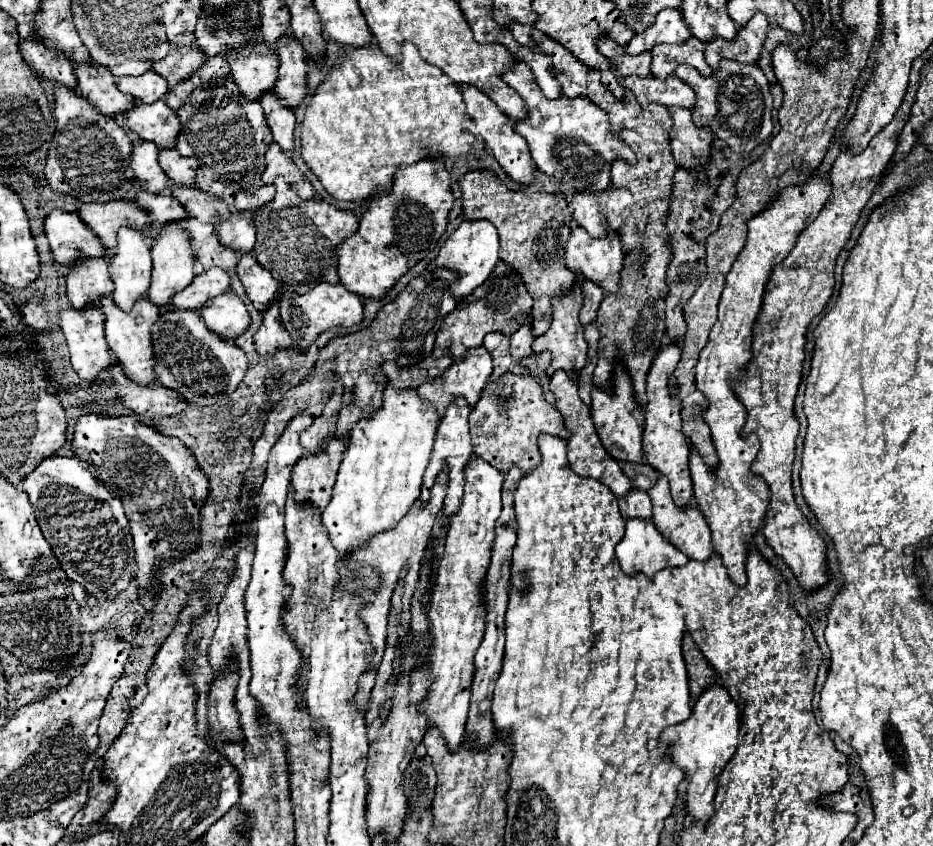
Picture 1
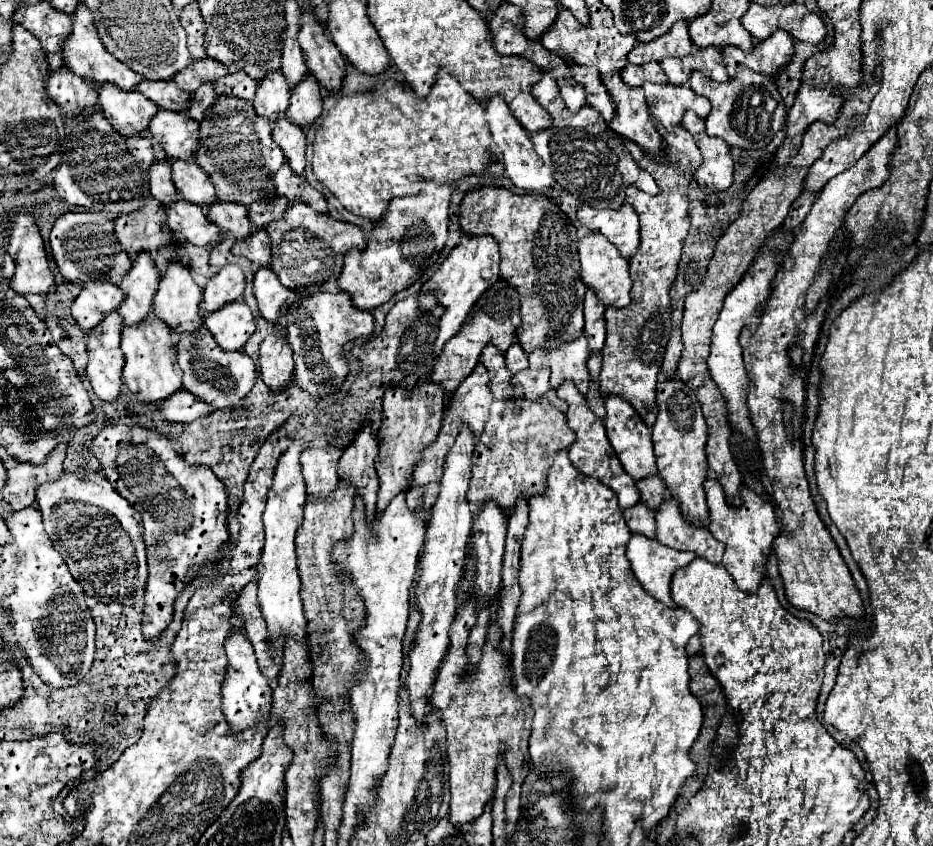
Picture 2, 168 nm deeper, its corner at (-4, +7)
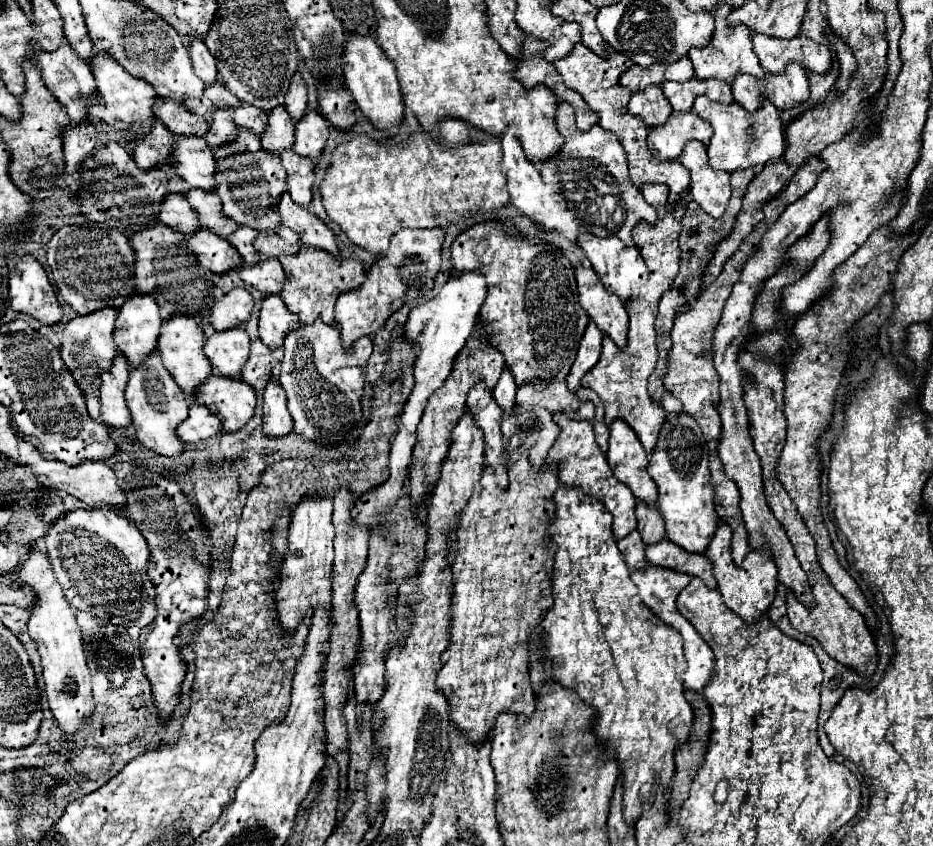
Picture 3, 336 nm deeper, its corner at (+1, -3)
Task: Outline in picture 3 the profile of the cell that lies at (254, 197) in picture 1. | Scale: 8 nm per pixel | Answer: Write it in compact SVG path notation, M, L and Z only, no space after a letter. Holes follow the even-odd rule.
M277 227L273 235L259 235L257 237L257 251L265 257L281 257L281 255L297 255L299 253L299 239L289 231L289 227Z

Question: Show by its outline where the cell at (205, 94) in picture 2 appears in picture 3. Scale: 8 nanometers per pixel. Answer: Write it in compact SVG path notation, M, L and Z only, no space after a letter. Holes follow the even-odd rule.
M215 111L211 115L211 129L209 135L205 135L209 147L221 147L227 143L233 143L233 139L237 137L237 125L233 123L233 117L229 115L229 111Z

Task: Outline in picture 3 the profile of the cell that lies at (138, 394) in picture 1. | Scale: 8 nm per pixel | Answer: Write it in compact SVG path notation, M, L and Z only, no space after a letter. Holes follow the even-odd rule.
M193 403L189 409L189 417L185 419L185 423L181 423L181 427L177 427L177 435L183 443L195 445L209 437L215 437L221 429L223 425L221 419L217 419L217 415L213 415L207 407Z

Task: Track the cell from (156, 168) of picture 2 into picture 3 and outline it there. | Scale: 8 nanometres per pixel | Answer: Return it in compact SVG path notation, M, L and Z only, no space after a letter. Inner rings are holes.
M169 195L169 199L165 199L165 203L161 203L161 213L159 213L159 221L165 223L167 227L171 227L173 231L191 235L195 231L199 231L199 219L197 213L191 209L189 201L183 195Z

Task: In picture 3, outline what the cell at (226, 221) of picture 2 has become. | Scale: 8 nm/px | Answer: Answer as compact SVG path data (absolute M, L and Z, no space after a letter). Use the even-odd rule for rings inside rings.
M239 227L233 235L229 235L229 243L239 251L239 255L245 259L245 263L247 265L255 265L255 263L259 263L261 261L261 257L257 255L257 251L255 251L255 247L253 247L253 243L255 243L255 239L257 239L257 231L253 231L253 229L249 229L249 227Z

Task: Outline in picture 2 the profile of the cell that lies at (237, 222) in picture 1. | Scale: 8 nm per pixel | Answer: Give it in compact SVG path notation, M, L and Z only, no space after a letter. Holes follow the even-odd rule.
M254 229L250 233L250 237L240 239L234 243L232 247L234 255L244 255L246 259L250 259L252 263L260 265L260 267L268 267L270 263L270 239L268 233L264 229Z

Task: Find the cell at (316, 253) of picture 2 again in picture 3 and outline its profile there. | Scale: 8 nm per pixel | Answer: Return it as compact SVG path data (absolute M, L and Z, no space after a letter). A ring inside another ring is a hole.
M301 245L301 251L297 255L287 255L285 259L279 259L279 261L287 273L287 283L281 291L281 299L285 301L289 311L299 317L303 325L315 323L317 319L321 319L327 325L335 325L333 309L335 309L337 297L345 291L359 289L365 281L365 271L359 261L341 259L341 263L337 263L333 255L325 251L317 251L313 247L305 247L305 245Z

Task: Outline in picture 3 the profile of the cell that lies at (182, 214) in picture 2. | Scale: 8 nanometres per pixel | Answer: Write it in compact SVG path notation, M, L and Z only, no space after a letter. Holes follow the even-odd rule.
M199 229L197 233L189 235L187 243L193 247L193 251L197 251L199 263L217 275L243 267L243 259L237 249L225 239L213 235L209 229Z

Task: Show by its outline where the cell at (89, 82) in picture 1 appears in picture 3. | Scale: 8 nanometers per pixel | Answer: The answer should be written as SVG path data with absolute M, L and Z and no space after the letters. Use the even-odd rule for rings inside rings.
M155 121L155 127L149 131L147 137L137 141L135 149L135 163L141 169L153 169L169 163L169 155L173 155L173 133L165 129L163 123Z

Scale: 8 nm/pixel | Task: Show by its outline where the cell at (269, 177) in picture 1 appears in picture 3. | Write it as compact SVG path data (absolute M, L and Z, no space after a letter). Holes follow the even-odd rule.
M287 193L279 201L279 213L283 217L283 223L299 235L303 245L323 249L331 253L335 259L341 259L339 247L335 243L335 235L331 233L331 229L309 209L303 209L297 203L293 203L293 199Z

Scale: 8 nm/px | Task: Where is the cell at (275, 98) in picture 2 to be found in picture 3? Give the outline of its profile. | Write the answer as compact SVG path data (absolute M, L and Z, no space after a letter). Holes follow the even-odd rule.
M285 107L273 109L269 113L269 131L261 137L261 147L265 151L275 151L281 153L285 149L291 149L295 143L295 123L289 119L289 113Z

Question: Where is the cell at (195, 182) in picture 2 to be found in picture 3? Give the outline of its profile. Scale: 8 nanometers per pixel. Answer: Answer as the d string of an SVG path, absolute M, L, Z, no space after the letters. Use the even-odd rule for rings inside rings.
M193 189L185 197L191 203L191 207L197 211L201 227L215 231L215 235L219 235L219 237L229 237L233 231L237 231L239 225L223 213L221 199L217 199L217 195L213 191L195 191Z

